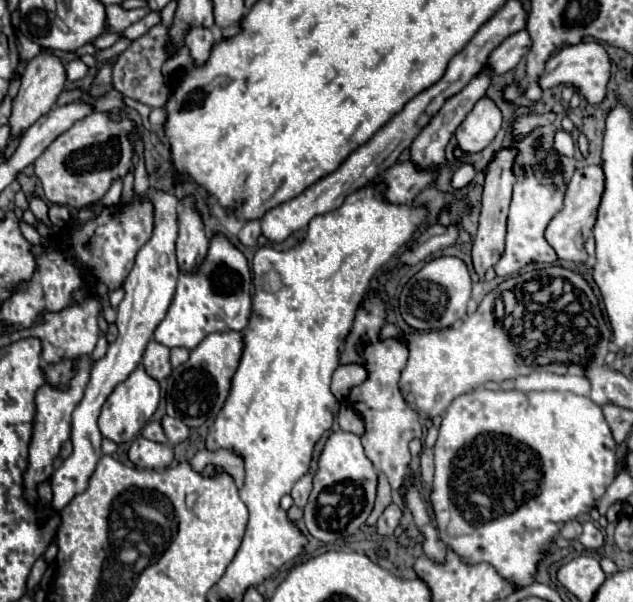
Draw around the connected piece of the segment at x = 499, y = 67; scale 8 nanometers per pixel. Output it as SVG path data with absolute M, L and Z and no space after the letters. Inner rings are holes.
M520 30L508 36L486 60L484 68L490 68L492 74L504 74L512 70L520 58L530 50L530 36L526 30Z

